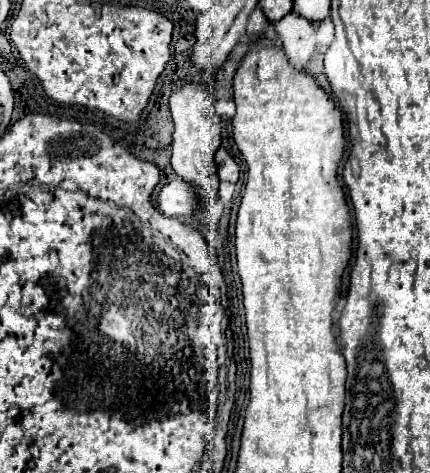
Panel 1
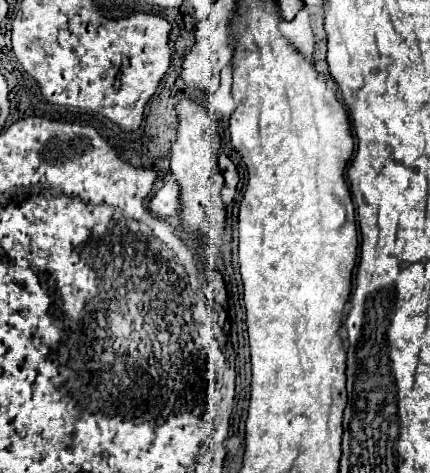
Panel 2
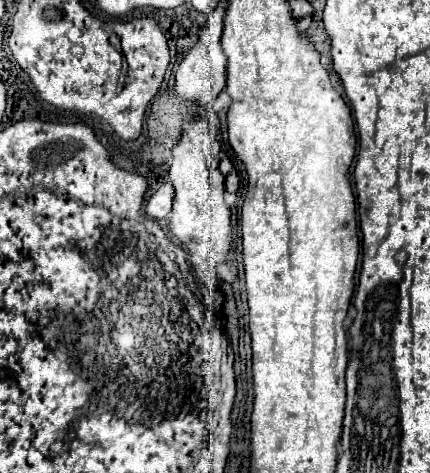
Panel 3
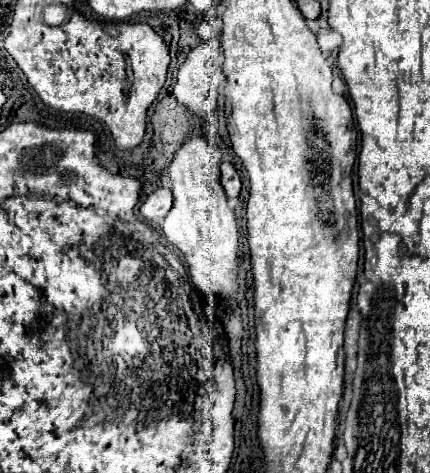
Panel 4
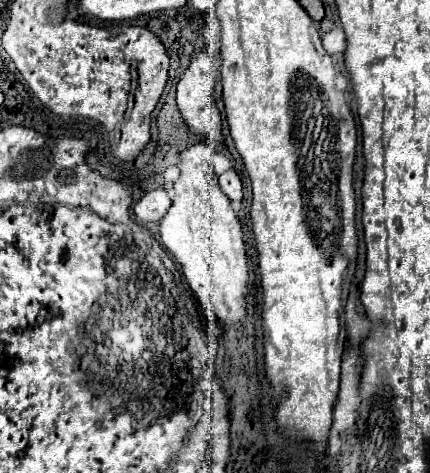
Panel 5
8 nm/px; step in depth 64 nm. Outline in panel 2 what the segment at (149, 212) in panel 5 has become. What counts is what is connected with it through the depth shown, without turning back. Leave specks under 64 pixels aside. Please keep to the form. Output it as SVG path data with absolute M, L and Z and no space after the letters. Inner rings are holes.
M168 180L150 202L150 212L158 218L178 218L180 216L180 186L176 180Z

